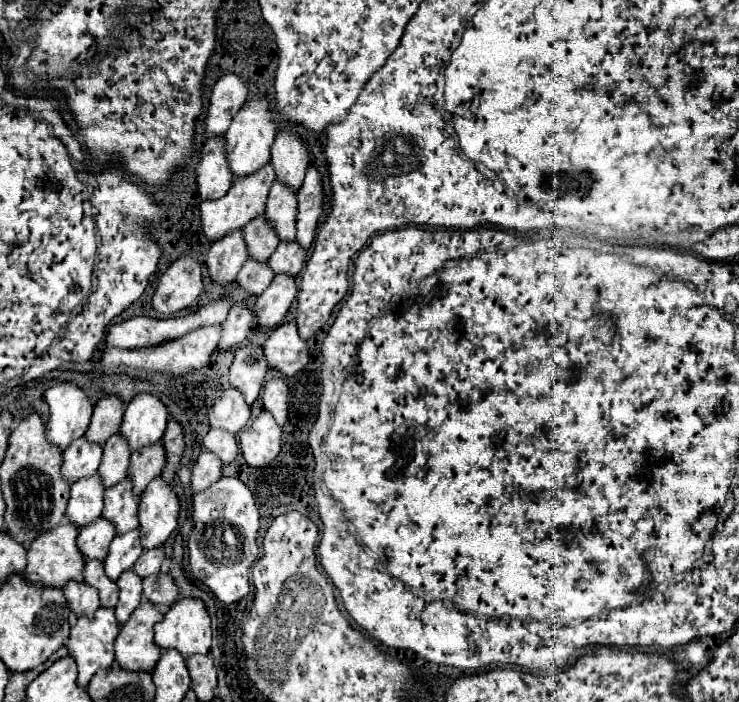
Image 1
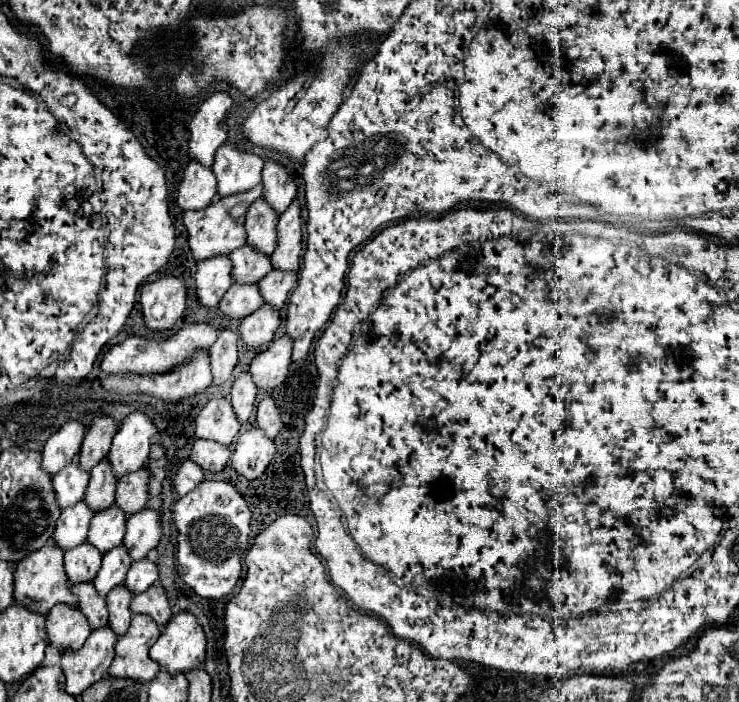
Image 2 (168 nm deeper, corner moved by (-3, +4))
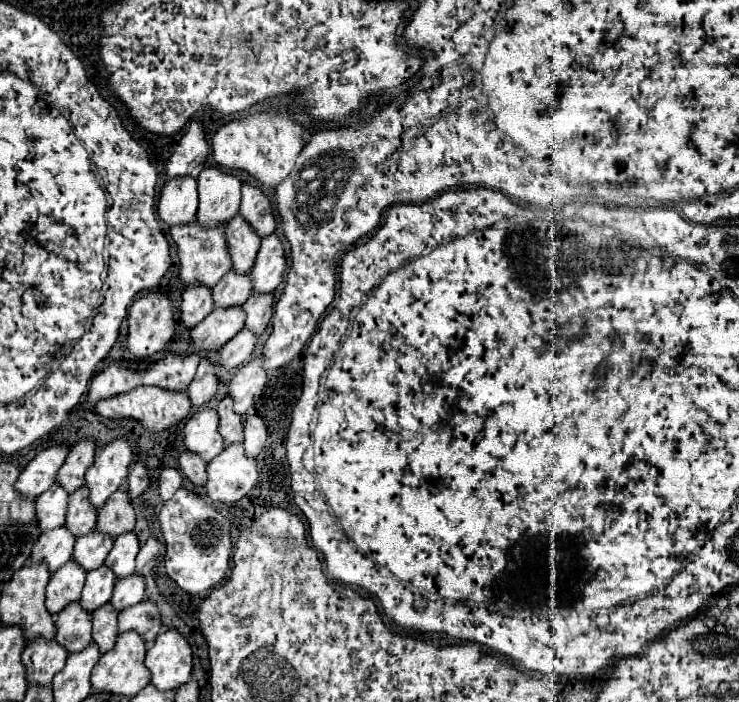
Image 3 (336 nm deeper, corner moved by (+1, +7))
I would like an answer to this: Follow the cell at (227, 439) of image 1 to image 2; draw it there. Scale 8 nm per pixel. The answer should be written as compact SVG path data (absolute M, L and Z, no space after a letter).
M197 440L189 454L189 460L207 472L221 472L231 458L231 450L211 440Z

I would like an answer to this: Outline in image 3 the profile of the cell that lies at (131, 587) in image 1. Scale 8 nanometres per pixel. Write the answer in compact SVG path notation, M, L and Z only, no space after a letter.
M111 603L101 605L93 613L93 641L99 645L101 653L107 653L113 649L117 641L117 615L115 609L111 609Z

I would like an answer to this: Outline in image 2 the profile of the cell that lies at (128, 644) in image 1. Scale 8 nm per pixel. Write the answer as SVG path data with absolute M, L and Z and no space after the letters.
M133 616L127 634L115 644L115 658L109 666L111 678L131 678L137 682L151 682L159 666L149 658L149 648L159 638L159 630L145 616Z

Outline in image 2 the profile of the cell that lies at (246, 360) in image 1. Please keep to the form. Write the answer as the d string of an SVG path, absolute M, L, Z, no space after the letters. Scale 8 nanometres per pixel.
M249 372L239 374L231 388L231 406L241 424L249 420L255 408L255 396L257 396L257 388L255 384L251 384L251 374Z

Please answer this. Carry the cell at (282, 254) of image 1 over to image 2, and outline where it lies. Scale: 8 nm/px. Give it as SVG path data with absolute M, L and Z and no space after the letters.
M271 270L269 276L265 276L257 286L259 294L263 296L263 302L271 304L275 310L281 310L287 302L289 292L297 284L297 274L295 272L275 272Z

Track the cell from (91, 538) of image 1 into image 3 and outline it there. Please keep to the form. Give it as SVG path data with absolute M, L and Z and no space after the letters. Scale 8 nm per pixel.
M67 561L63 569L57 569L51 573L49 585L47 585L47 609L49 613L59 613L67 603L81 597L81 589L85 583L85 571L75 565L75 561Z

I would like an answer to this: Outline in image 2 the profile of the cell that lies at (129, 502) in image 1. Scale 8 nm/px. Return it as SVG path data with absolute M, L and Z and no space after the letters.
M115 506L107 508L107 512L97 512L91 518L87 542L93 544L101 554L107 554L115 546L121 546L125 536L125 520L127 516L123 516L123 512L119 512L119 508Z

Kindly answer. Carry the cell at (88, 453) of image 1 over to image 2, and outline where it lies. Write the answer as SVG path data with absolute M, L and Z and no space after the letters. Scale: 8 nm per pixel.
M77 456L71 464L67 464L67 468L63 468L63 472L59 472L59 476L53 476L51 482L53 482L55 498L57 498L57 504L61 510L83 500L87 480L89 480L89 474L79 468Z

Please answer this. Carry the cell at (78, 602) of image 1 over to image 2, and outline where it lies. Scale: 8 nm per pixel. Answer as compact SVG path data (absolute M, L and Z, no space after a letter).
M59 606L53 608L47 616L47 640L49 646L55 646L59 652L77 650L83 646L83 642L89 636L87 622L83 620L83 614L77 608Z

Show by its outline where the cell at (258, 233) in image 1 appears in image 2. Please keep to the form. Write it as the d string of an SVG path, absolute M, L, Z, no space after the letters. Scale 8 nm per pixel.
M247 244L231 252L229 260L233 264L231 278L237 284L257 284L263 276L267 276L273 270L269 256L259 256L259 252L251 252Z

